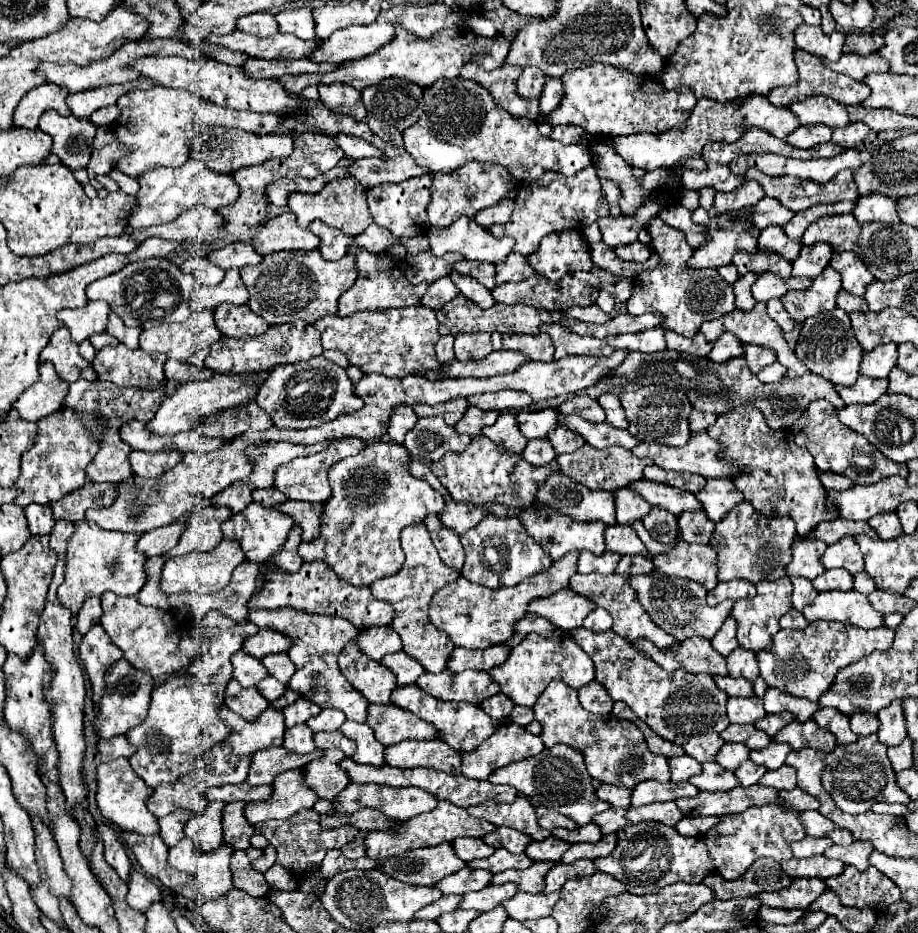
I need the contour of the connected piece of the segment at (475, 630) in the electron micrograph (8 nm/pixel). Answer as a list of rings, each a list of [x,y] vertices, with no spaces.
[[[569,552],[561,560],[553,562],[547,572],[539,572],[539,576],[531,576],[523,580],[523,584],[517,584],[515,588],[497,588],[489,590],[479,584],[471,584],[467,578],[459,578],[447,586],[443,586],[439,592],[435,592],[431,604],[429,604],[429,620],[431,624],[445,632],[455,646],[477,650],[477,648],[489,648],[495,644],[505,644],[515,634],[515,624],[527,614],[527,604],[533,598],[551,596],[563,588],[567,588],[569,578],[577,574],[577,558],[579,552]]]

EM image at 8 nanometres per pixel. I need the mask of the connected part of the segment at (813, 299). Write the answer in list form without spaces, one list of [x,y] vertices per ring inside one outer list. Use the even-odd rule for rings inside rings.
[[[827,266],[807,290],[791,290],[781,298],[781,302],[795,322],[805,322],[813,314],[833,310],[839,290],[841,276],[835,268]]]

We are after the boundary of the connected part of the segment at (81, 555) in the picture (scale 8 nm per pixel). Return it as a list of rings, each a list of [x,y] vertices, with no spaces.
[[[75,522],[75,532],[67,544],[67,564],[65,564],[65,580],[59,586],[59,602],[69,608],[73,614],[81,608],[81,604],[91,596],[101,596],[103,592],[115,592],[119,596],[135,596],[145,584],[145,558],[137,552],[139,534],[123,534],[109,532],[99,528],[95,522]]]

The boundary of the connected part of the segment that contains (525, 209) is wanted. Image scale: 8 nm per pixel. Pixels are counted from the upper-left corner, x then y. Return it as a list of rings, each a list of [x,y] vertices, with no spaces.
[[[589,164],[575,176],[563,176],[559,172],[547,172],[547,176],[523,184],[523,188],[517,194],[515,210],[511,214],[509,224],[503,226],[491,226],[489,232],[495,238],[513,238],[515,248],[513,252],[519,252],[523,256],[531,256],[537,248],[543,236],[561,232],[561,230],[583,230],[585,226],[597,222],[599,218],[609,214],[609,204],[601,196],[601,180],[595,172],[595,166]]]

